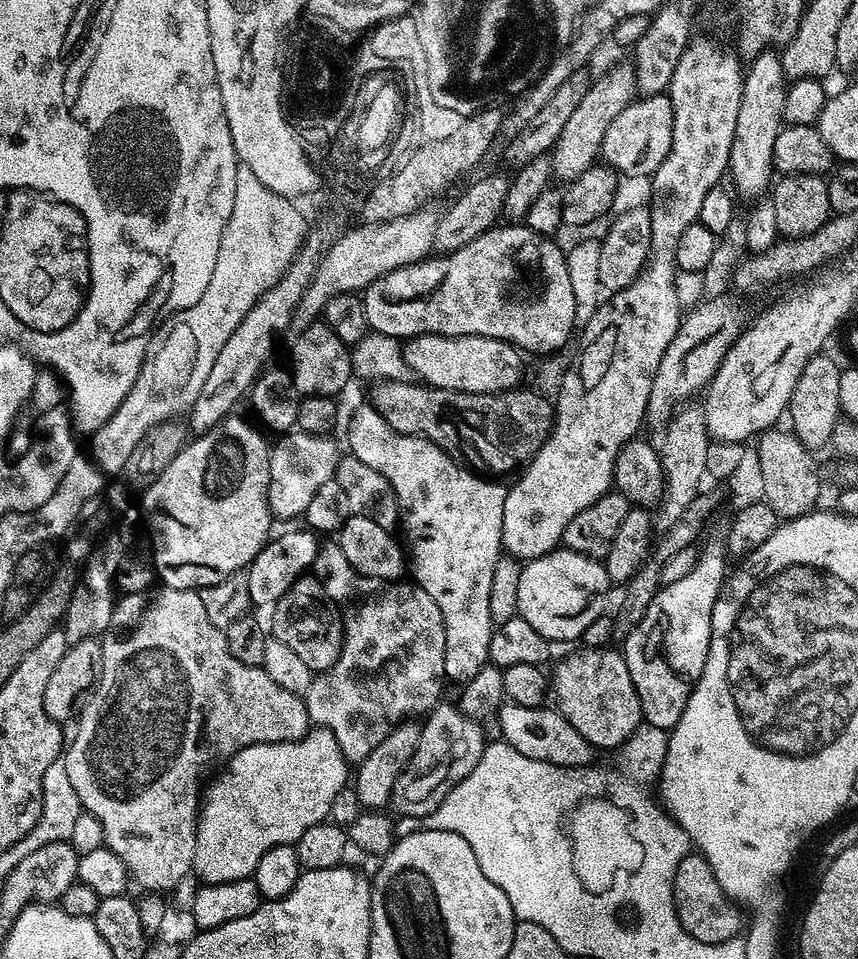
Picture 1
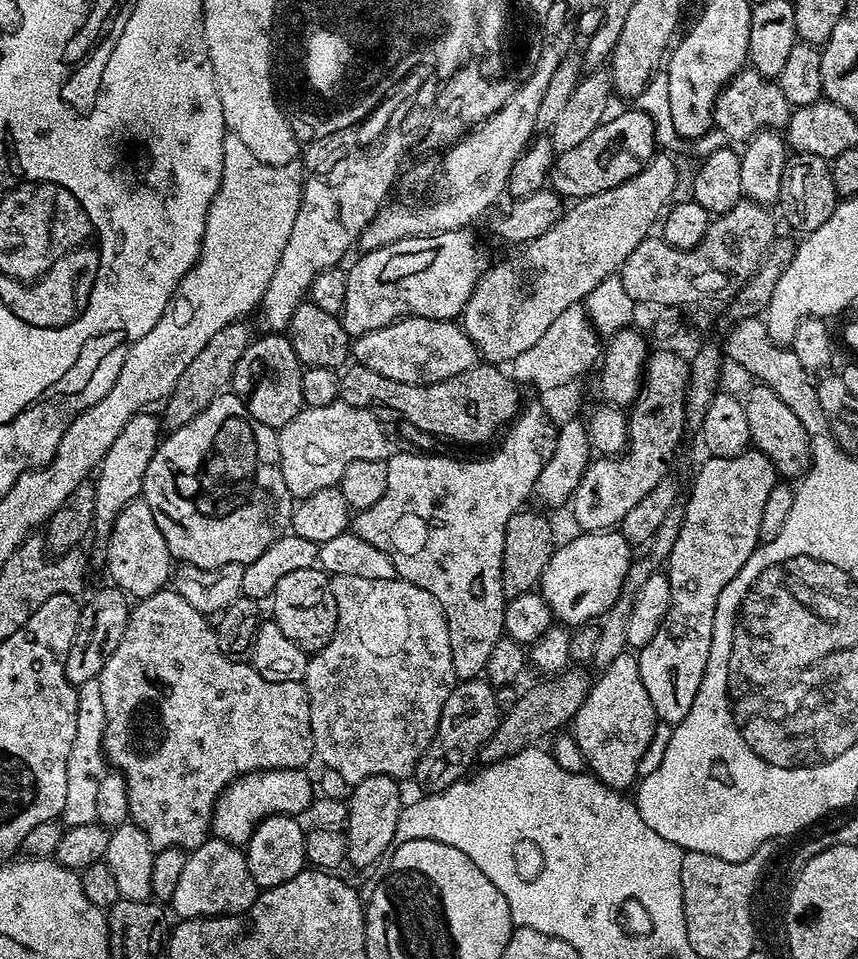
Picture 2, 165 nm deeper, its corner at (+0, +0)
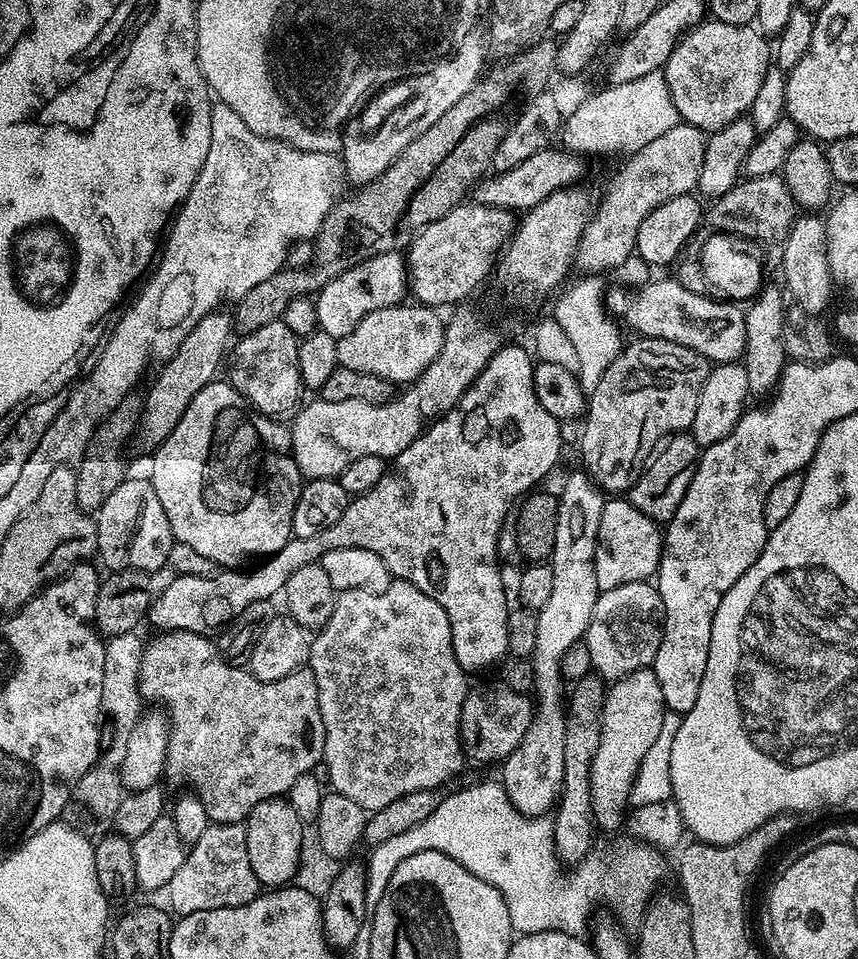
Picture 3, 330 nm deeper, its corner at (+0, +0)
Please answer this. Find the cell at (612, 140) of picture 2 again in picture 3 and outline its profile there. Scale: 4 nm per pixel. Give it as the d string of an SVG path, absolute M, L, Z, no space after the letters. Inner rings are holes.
M549 146L538 150L538 154L530 154L530 158L514 166L514 170L496 172L480 181L474 189L475 203L485 204L491 208L527 210L550 198L550 194L554 194L560 188L579 185L580 179L584 176L585 161L577 153L557 148Z

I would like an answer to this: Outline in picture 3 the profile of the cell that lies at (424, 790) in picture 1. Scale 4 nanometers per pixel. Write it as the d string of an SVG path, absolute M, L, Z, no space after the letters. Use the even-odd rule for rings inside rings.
M503 682L469 687L460 719L460 739L467 755L476 760L503 762L516 749L518 742L522 742L532 725L533 711L533 701L525 693L510 690L510 686Z

